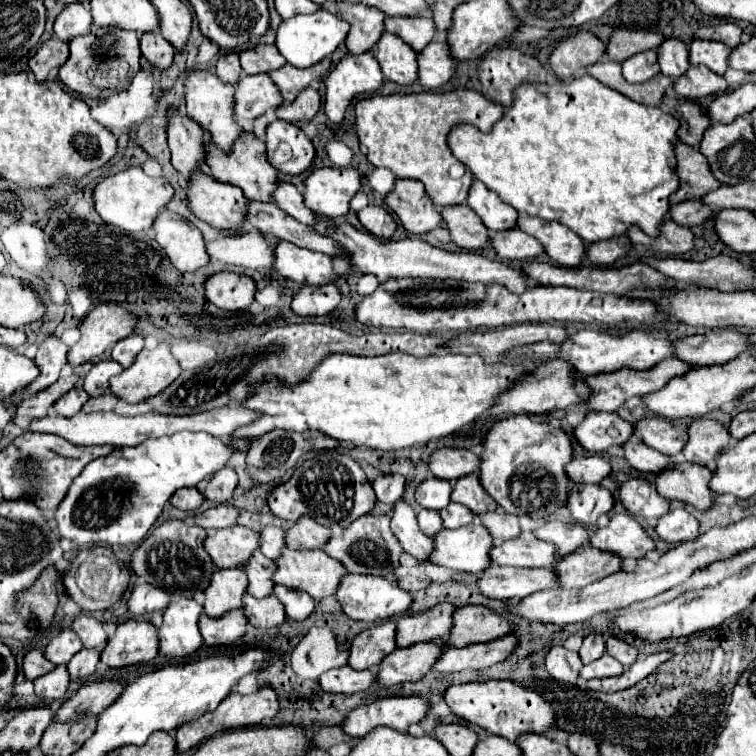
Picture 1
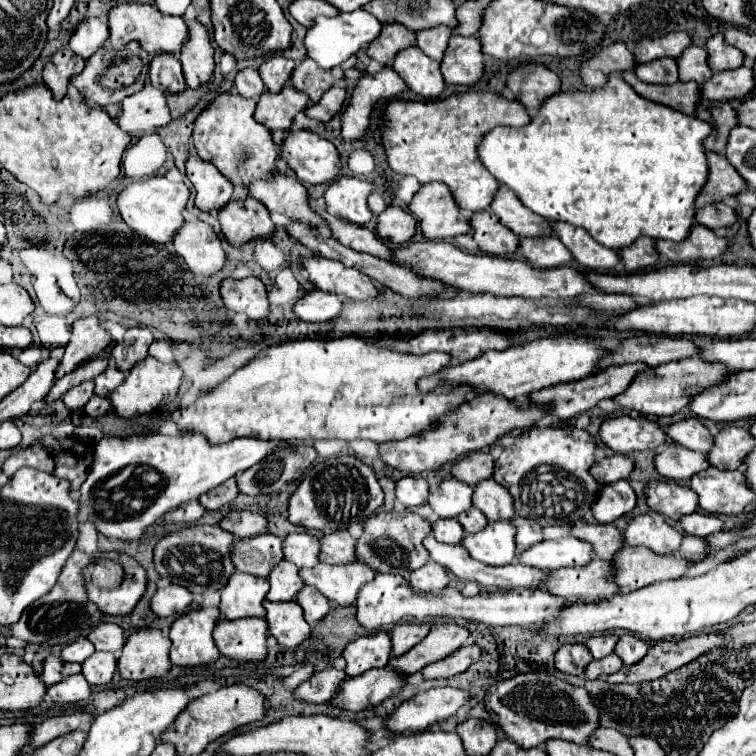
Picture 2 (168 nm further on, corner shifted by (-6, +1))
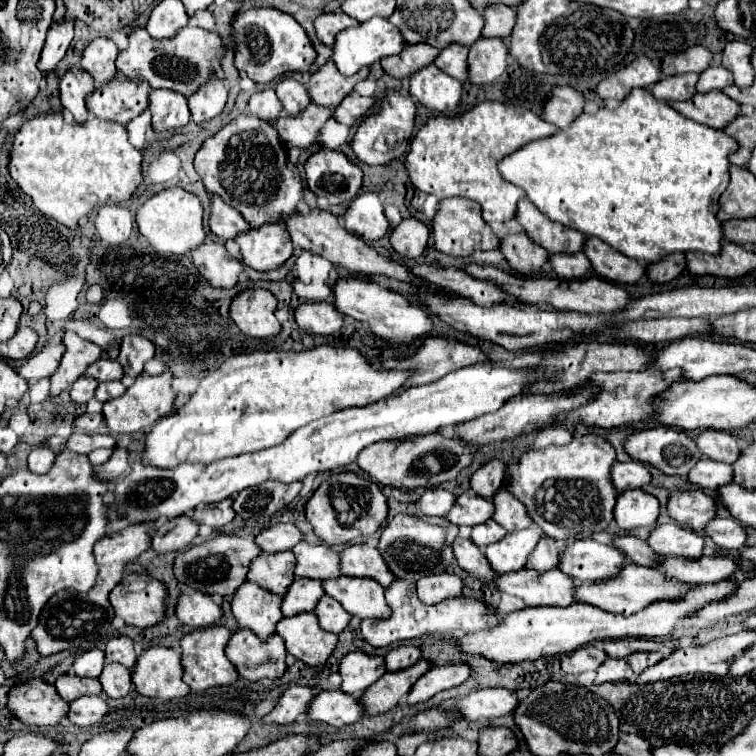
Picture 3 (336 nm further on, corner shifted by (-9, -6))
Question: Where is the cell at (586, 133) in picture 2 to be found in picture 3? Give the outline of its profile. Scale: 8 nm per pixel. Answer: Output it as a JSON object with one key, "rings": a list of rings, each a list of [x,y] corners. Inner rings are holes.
{"rings":[[[637,89],[631,91],[629,97],[625,97],[625,101],[617,107],[617,109],[599,109],[597,115],[587,115],[583,113],[579,119],[575,119],[567,129],[561,129],[559,133],[547,137],[547,139],[539,139],[539,141],[531,141],[529,145],[521,147],[519,151],[507,155],[501,163],[499,163],[499,171],[503,175],[505,181],[521,187],[527,197],[553,221],[571,227],[571,229],[579,229],[581,233],[589,235],[589,237],[601,237],[605,243],[609,243],[613,249],[621,251],[623,255],[631,255],[631,259],[639,259],[643,263],[657,263],[661,259],[665,259],[671,253],[685,253],[685,251],[701,251],[701,253],[711,253],[711,255],[719,255],[721,253],[721,245],[723,245],[723,225],[717,219],[717,211],[719,211],[719,197],[721,193],[727,189],[729,185],[729,155],[733,151],[737,151],[739,145],[737,141],[727,135],[725,131],[695,123],[687,117],[683,117],[681,113],[677,113],[669,103],[661,103],[657,101],[647,89]]]}

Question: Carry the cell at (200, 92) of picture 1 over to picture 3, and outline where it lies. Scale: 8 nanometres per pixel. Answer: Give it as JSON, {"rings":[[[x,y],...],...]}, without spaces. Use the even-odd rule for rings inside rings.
{"rings":[[[239,115],[229,125],[225,125],[217,135],[209,137],[195,155],[195,171],[199,173],[205,189],[213,195],[219,195],[227,205],[237,209],[251,227],[263,227],[269,223],[283,223],[285,215],[293,215],[297,211],[299,201],[303,199],[303,181],[299,177],[299,169],[289,167],[287,147],[277,135],[271,123],[261,123],[257,117]]]}

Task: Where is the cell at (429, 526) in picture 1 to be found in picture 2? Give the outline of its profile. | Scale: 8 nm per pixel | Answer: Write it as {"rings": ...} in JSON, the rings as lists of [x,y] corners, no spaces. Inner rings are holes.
{"rings":[[[440,518],[432,524],[432,536],[438,542],[446,542],[446,544],[460,544],[464,534],[464,528],[458,526],[456,518]]]}

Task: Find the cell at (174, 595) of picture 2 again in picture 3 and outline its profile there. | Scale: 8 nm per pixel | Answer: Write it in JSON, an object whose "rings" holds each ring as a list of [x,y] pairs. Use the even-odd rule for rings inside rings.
{"rings":[[[189,591],[179,597],[177,617],[181,619],[183,625],[201,629],[201,627],[219,623],[223,617],[223,611],[221,611],[221,605],[217,605],[211,595],[201,591]]]}

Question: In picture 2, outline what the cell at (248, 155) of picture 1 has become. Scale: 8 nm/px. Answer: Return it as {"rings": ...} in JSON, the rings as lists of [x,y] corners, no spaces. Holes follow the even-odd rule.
{"rings":[[[274,172],[266,180],[256,180],[250,182],[248,194],[260,200],[270,212],[284,214],[290,220],[300,220],[308,222],[312,226],[324,224],[320,216],[314,214],[314,210],[308,206],[308,196],[306,188],[302,186],[300,180],[290,178],[286,174]]]}

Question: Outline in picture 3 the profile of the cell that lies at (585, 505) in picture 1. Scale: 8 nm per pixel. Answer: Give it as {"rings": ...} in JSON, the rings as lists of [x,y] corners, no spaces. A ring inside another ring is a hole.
{"rings":[[[643,489],[623,491],[617,495],[615,523],[629,531],[635,527],[653,527],[659,517],[657,497],[645,493]]]}

